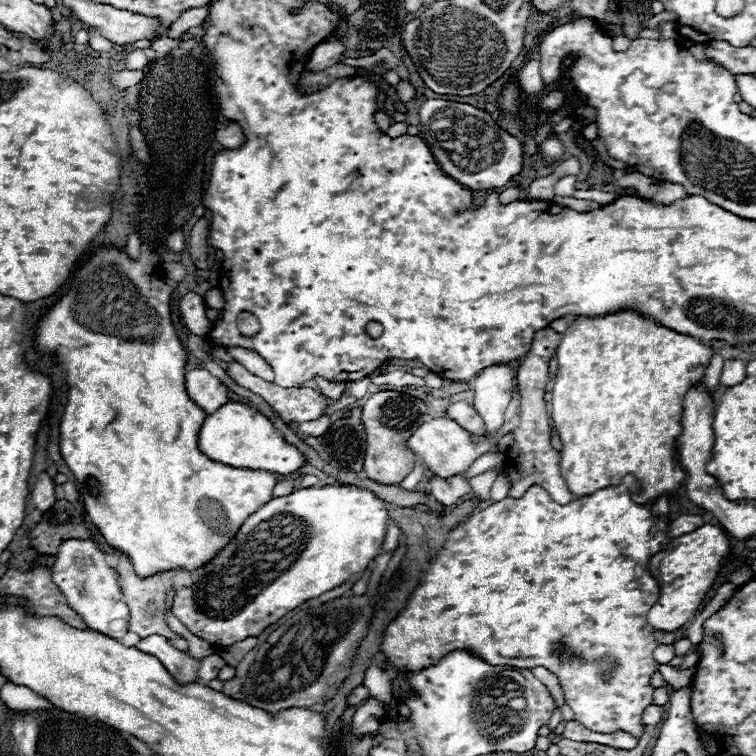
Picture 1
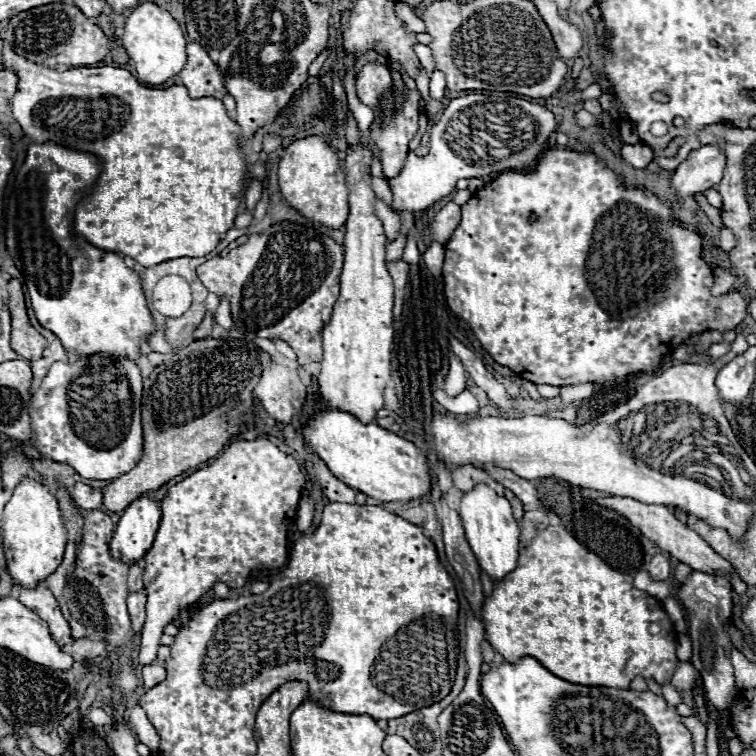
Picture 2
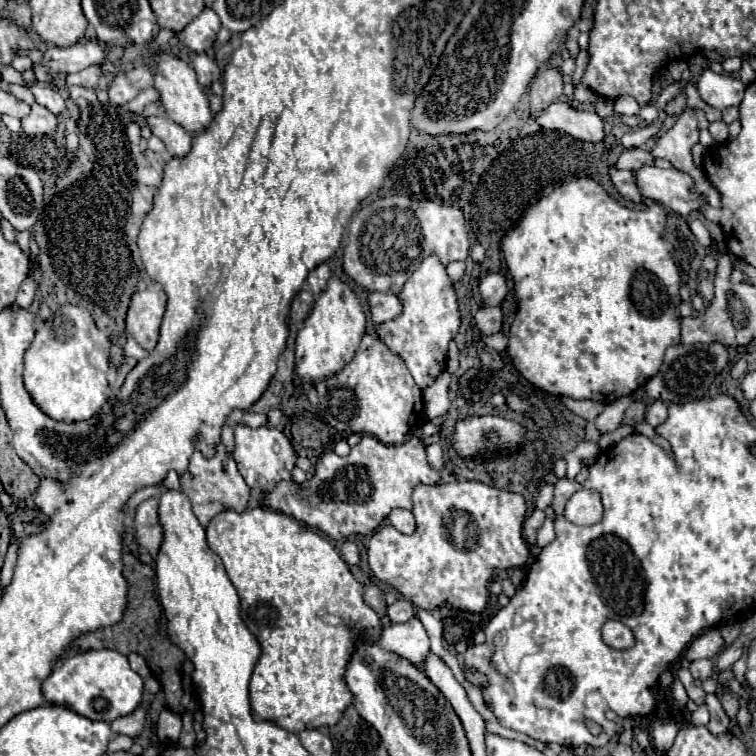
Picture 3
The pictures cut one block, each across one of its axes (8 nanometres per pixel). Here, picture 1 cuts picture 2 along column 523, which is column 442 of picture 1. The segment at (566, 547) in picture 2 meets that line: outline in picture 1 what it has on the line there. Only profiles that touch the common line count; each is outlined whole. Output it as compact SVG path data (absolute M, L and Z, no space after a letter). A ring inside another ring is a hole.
M628 474L622 478L622 482L618 486L602 488L590 496L582 496L582 498L562 506L562 504L554 502L542 486L534 484L528 488L528 492L522 498L504 498L500 502L494 502L486 510L480 510L480 512L468 516L468 522L462 528L454 528L448 534L448 540L444 542L438 556L432 560L430 568L424 572L422 582L414 590L408 606L386 628L380 652L390 660L392 668L396 668L396 670L408 668L414 672L418 672L426 666L434 666L440 658L444 658L446 654L450 654L454 650L472 650L474 654L482 656L486 662L490 662L494 666L498 666L498 664L510 664L510 666L518 666L518 668L544 666L560 680L564 702L572 708L576 722L580 722L582 726L586 726L592 732L608 734L608 732L622 730L632 736L642 736L646 730L646 726L642 724L642 712L646 706L652 704L652 692L654 692L650 678L658 670L658 662L652 658L652 652L660 646L654 640L654 632L658 632L658 630L654 626L650 626L646 620L648 610L660 598L660 584L650 574L650 558L670 544L670 538L666 536L670 520L668 520L668 516L654 516L650 510L652 504L646 504L646 506L636 504L632 500L632 494L636 494L636 490L640 490L640 482L632 474Z

